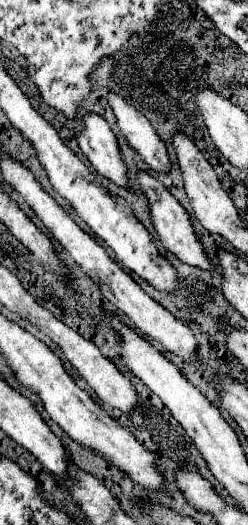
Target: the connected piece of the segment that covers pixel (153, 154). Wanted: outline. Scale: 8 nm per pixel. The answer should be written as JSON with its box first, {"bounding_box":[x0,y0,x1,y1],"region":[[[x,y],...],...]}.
{"bounding_box":[108,92,170,172],"region":[[[108,92],[108,104],[116,116],[116,124],[128,144],[144,158],[144,162],[158,172],[170,170],[170,160],[164,142],[158,138],[152,124],[140,114],[128,100],[118,96],[116,92]]]}

